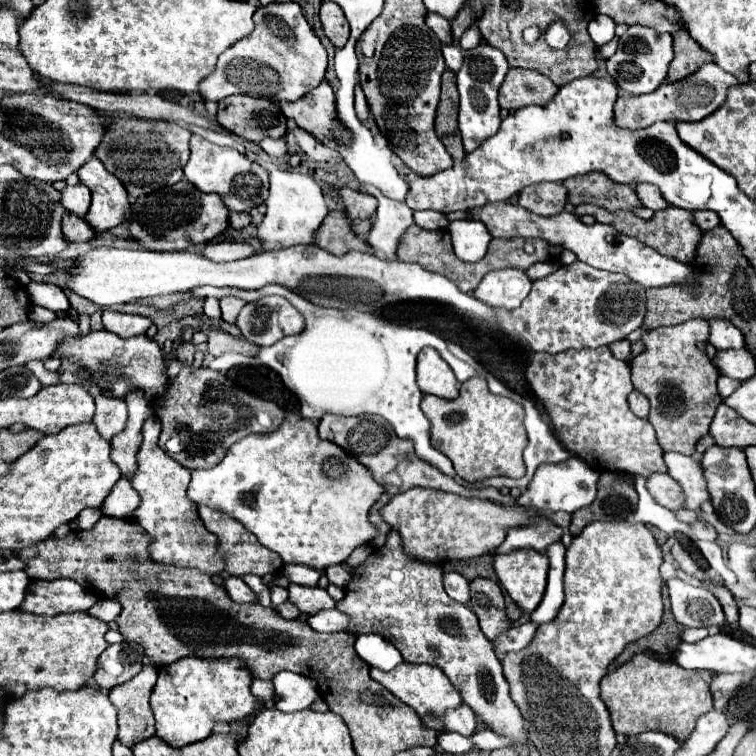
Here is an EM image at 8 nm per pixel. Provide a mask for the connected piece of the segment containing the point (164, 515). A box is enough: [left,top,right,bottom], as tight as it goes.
[131,416,223,574]

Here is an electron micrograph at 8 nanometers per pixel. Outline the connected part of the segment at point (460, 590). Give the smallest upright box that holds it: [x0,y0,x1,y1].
[443,572,469,604]

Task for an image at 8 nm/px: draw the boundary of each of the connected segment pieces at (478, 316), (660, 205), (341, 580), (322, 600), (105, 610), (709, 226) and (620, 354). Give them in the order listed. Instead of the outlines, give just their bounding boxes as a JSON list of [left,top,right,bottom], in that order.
[[67,244,501,334],[635,184,669,212],[325,564,351,588],[293,584,335,616],[91,598,121,624],[693,210,719,232],[609,340,631,360]]

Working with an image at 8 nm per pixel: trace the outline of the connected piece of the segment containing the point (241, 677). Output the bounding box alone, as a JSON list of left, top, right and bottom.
[151,658,257,748]

